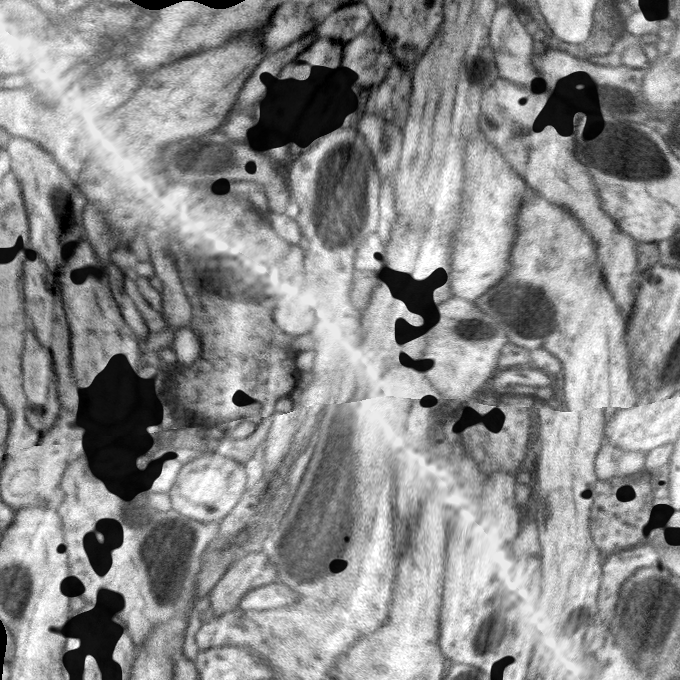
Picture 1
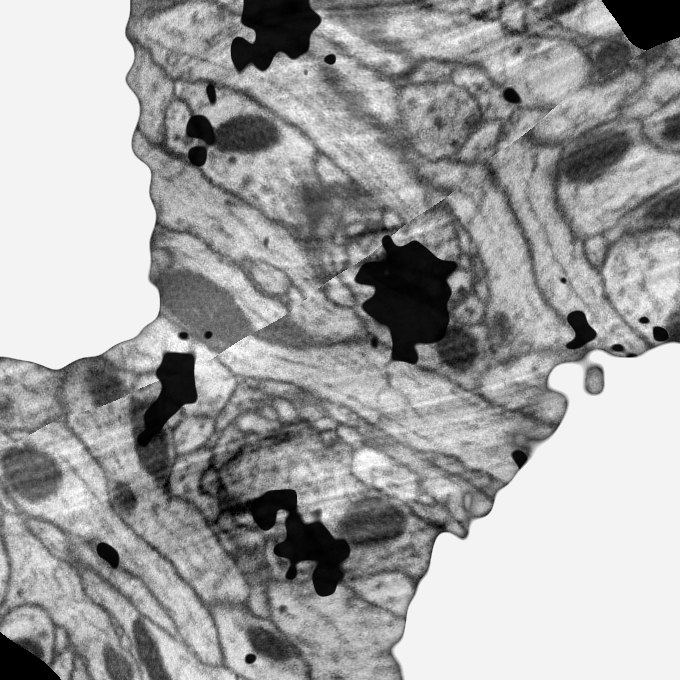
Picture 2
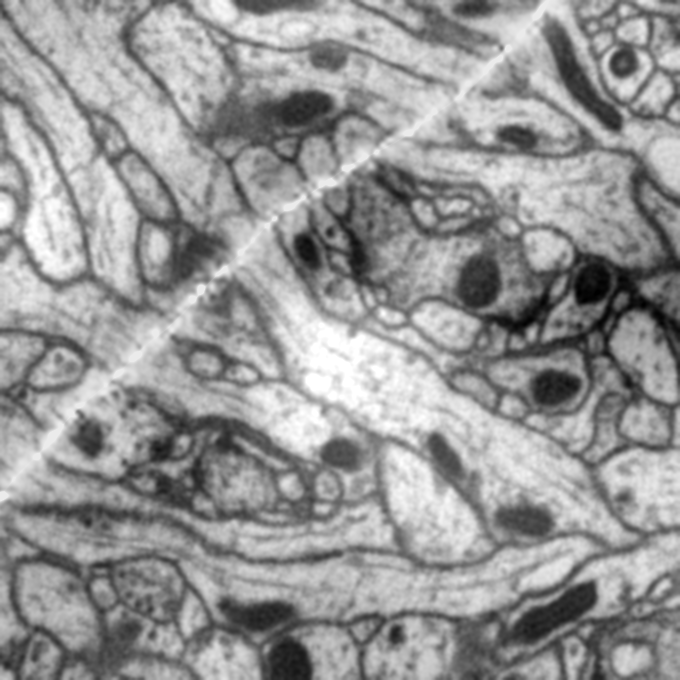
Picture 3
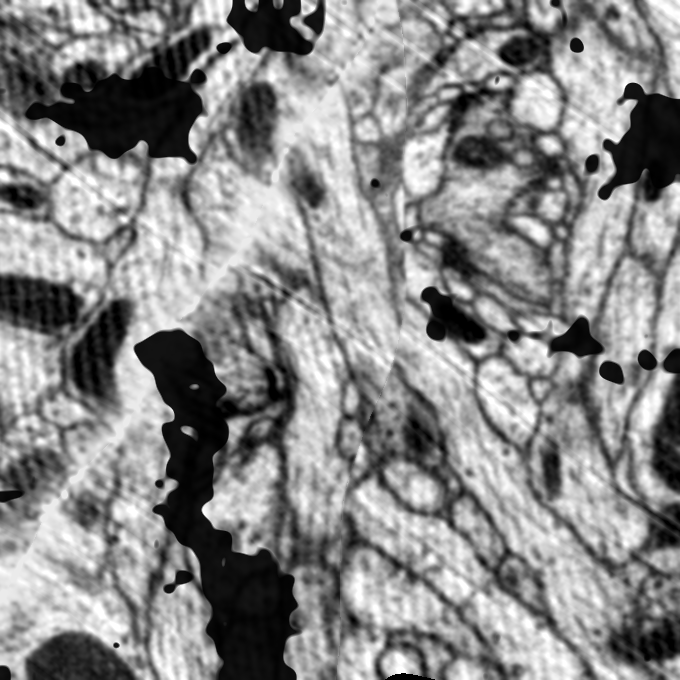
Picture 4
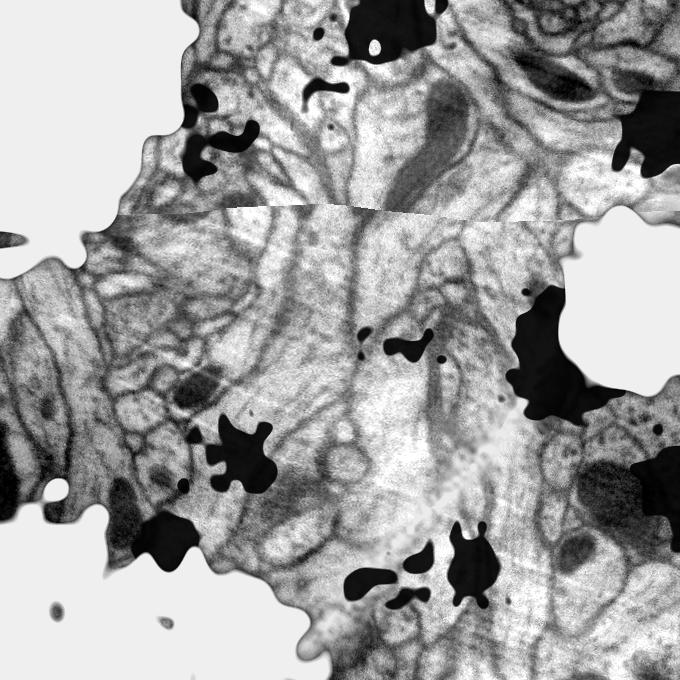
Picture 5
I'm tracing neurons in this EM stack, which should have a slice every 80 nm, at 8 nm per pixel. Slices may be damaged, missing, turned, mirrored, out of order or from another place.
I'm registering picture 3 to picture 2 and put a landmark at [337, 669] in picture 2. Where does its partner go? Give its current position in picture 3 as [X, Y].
[590, 172]

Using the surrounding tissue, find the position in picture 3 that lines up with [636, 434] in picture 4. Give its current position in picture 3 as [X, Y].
[271, 35]

